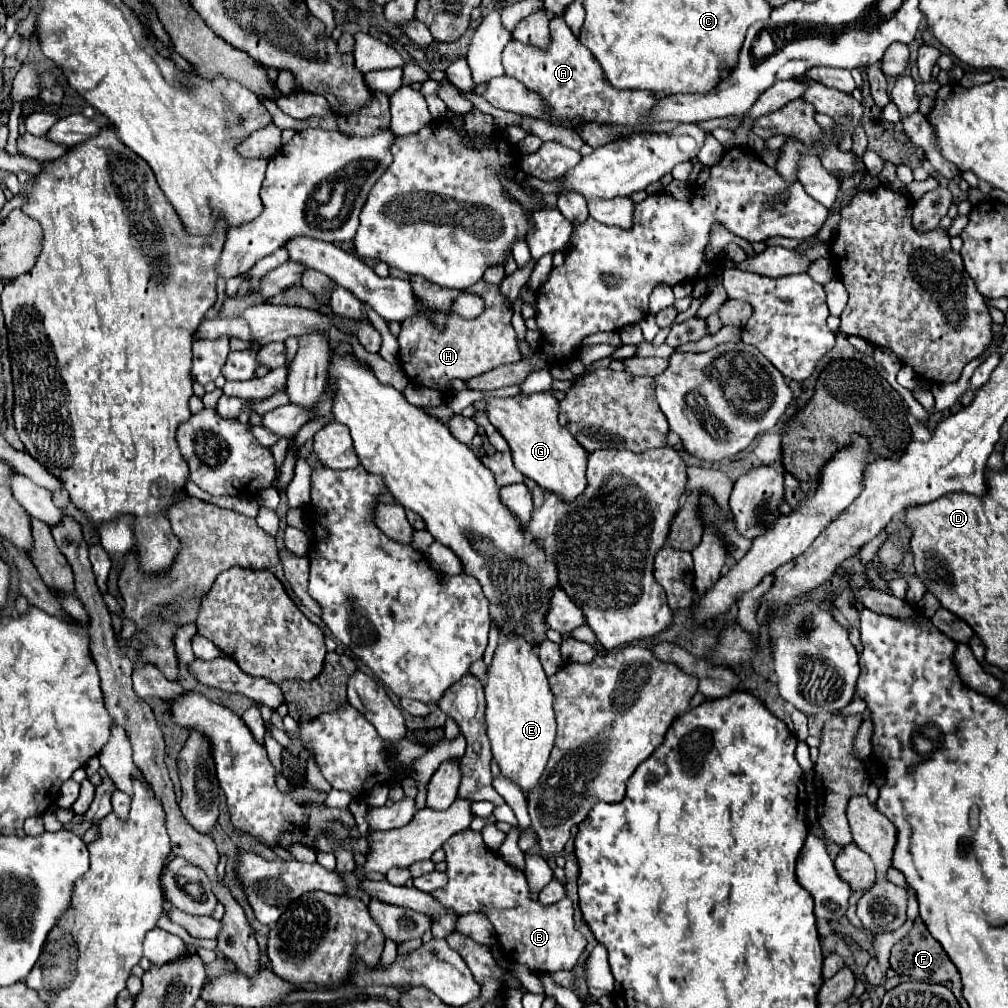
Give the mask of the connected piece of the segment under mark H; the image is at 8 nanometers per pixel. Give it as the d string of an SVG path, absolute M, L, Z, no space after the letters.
M412 276L410 284L414 296L418 298L420 304L424 304L426 310L444 312L448 316L448 322L442 330L432 326L432 322L424 314L414 314L402 322L402 332L398 336L400 364L412 384L448 392L450 390L448 384L454 378L468 380L472 376L480 376L482 372L494 370L502 364L512 364L522 360L516 342L516 332L512 328L512 306L502 296L500 286L490 286L484 278L478 280L472 286L472 292L484 296L486 310L476 320L462 320L456 314L450 314L450 304L454 298L452 294L456 294L456 290L434 286L422 276Z

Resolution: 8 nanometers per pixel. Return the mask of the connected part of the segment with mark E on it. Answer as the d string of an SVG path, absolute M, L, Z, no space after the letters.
M508 634L508 640L502 640L498 644L494 658L488 666L488 682L484 686L484 692L486 692L486 726L488 726L486 732L492 744L492 756L498 762L500 772L518 782L528 792L532 786L536 786L546 768L556 734L554 694L550 694L548 678L544 674L538 654L534 652L534 646L530 646L530 642L518 638L516 634Z

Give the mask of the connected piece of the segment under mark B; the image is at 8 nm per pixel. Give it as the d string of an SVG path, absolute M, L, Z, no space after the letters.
M462 830L446 840L442 846L448 864L448 884L432 894L458 916L468 912L484 912L502 944L506 956L518 964L528 966L536 974L552 974L558 970L572 970L586 948L586 938L574 928L574 908L570 900L560 900L544 906L530 898L526 876L516 872L498 854L486 848L482 832Z

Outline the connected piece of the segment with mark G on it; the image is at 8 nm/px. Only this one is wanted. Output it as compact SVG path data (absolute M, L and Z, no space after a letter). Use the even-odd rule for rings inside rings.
M552 392L524 394L516 396L484 398L490 424L504 436L512 450L512 458L516 468L538 482L542 488L566 498L574 500L586 488L586 458L588 452L574 440L574 436L558 424L558 400Z

